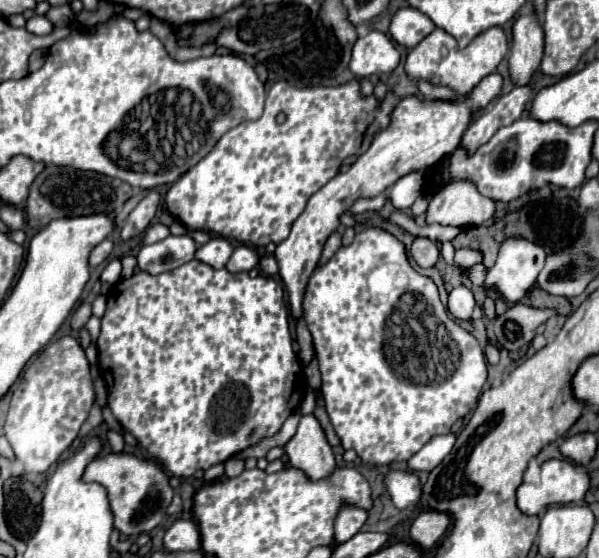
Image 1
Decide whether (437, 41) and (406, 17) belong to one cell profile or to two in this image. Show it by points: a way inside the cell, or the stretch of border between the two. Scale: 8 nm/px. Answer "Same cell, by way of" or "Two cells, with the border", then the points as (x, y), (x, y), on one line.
Two cells, with the border (409, 49), (415, 48), (422, 40), (424, 40), (424, 38), (426, 38), (426, 36), (429, 36), (437, 27)

